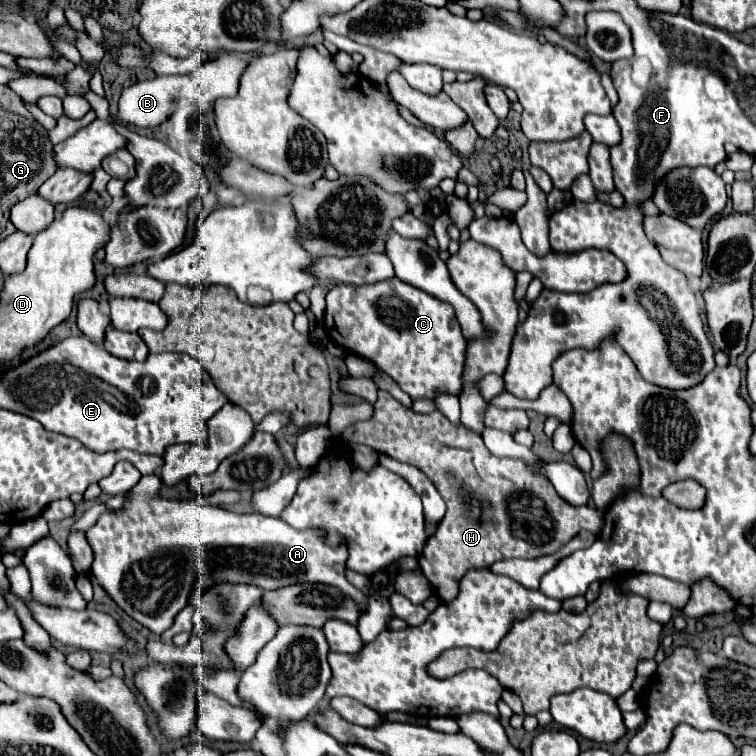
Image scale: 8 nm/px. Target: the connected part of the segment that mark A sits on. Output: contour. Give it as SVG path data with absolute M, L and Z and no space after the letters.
M143 475L141 481L131 489L131 493L127 495L127 503L119 513L103 513L99 517L99 521L87 531L87 539L89 545L95 551L95 561L91 567L91 573L95 573L97 581L103 585L103 589L113 597L113 601L127 613L131 615L135 621L139 621L141 625L145 625L149 631L161 635L169 625L173 625L173 617L187 605L187 597L191 597L191 585L193 581L197 585L213 585L215 581L241 581L241 583L251 583L251 585L259 585L265 591L273 591L273 589L281 589L287 585L295 585L295 583L327 583L327 585L337 585L339 589L343 589L343 593L351 595L355 601L359 601L359 605L363 609L367 609L367 597L355 589L347 579L345 579L345 563L347 563L347 545L343 545L343 541L339 545L327 545L325 541L325 533L323 529L293 529L289 523L285 523L281 517L269 517L269 515L261 515L261 513L251 513L251 515L239 515L221 507L213 507L201 501L173 501L173 499L163 499L157 495L161 483L159 483L159 475Z

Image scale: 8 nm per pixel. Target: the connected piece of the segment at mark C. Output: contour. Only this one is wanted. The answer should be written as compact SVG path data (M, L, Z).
M393 277L381 283L371 285L339 285L327 293L327 309L325 309L325 331L329 341L351 351L357 357L365 357L373 361L379 369L383 369L389 377L397 381L397 385L413 399L429 399L433 401L437 393L461 395L463 391L463 369L465 369L465 351L467 341L459 333L459 323L455 321L455 313L451 305L435 299L433 295L403 283Z

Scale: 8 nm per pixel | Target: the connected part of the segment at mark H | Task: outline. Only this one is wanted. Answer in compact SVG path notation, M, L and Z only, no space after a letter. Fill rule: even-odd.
M383 389L378 391L371 419L350 425L343 431L342 438L347 443L369 445L377 453L385 453L401 463L409 463L409 465L415 465L417 469L423 469L423 473L427 473L427 477L431 477L431 481L439 489L441 497L447 503L447 513L445 513L437 533L426 541L425 547L418 557L418 564L435 593L443 601L453 601L457 597L459 581L465 577L465 573L469 569L487 569L495 561L513 559L513 557L537 559L537 557L553 555L563 545L567 545L581 529L599 533L599 529L603 527L603 513L599 509L573 507L557 495L557 491L553 489L553 485L547 479L533 475L525 467L523 461L493 457L485 449L479 433L473 433L463 425L455 427L453 423L451 423L451 431L449 431L449 419L443 417L441 411L433 411L433 413L425 413L425 415L415 413L401 405ZM475 449L477 449L477 457L481 459L481 467L483 467L481 475L477 473L477 467L473 461Z

